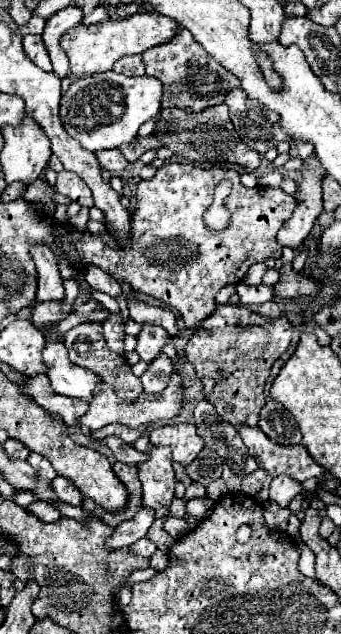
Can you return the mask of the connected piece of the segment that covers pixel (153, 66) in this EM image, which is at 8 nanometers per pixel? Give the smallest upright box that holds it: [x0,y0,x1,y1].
[143,28,241,112]

